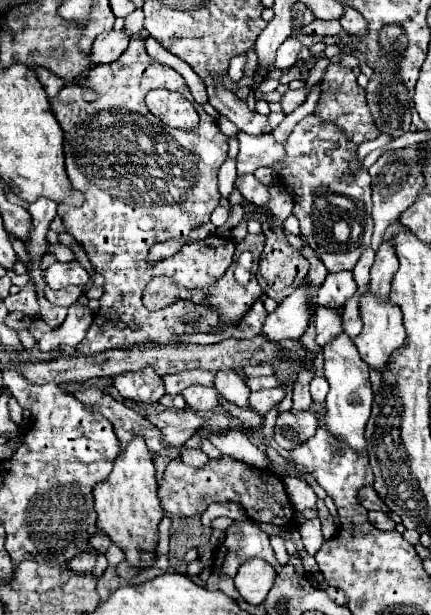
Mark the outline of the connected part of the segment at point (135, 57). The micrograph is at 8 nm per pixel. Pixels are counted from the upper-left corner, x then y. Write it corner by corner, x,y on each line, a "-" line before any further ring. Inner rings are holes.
140,34
130,36
130,44
126,52
116,62
94,66
90,70
88,86
100,92
100,100
86,102
82,96
84,86
78,86
78,84
68,84
54,98
50,98
50,108
64,130
66,172
68,172
70,184
72,188
86,194
86,202
78,208
58,206
58,216
64,220
66,232
72,234
78,240
78,244
84,248
84,252
88,254
94,272
98,272
106,280
104,296
100,298
100,310
94,314
94,322
86,338
76,346
76,356
78,354
92,356
96,352
114,350
114,348
132,348
138,344
160,344
160,346
170,344
172,346
180,342
178,338
182,334
216,332
220,326
220,318
214,312
204,310
202,304
194,304
192,300
178,300
176,304
166,306
160,312
150,312
142,304
142,290
152,278
168,276
178,286
196,288
208,294
208,286
220,280
220,276
224,276
224,272
230,268
236,246
234,242
226,242
226,238
222,238
222,246
198,246
202,242
196,242
194,246
184,246
170,262
158,262
156,266
150,266
146,262
148,250
156,242
168,240
168,238
184,238
190,234
192,228
210,222
210,214
220,202
216,176
228,156
228,138
214,124
216,120
208,116
204,108
192,98
192,92
188,90
184,78
174,68
160,64
158,60
148,56
144,48
144,38
-
154,88
166,88
190,100
196,112
200,114
198,126
194,126
192,130
180,130
180,128
170,128
162,124
146,108
146,102
144,102
146,94
-
194,310
200,312
200,320
194,326
186,328
180,320
188,312
194,312

